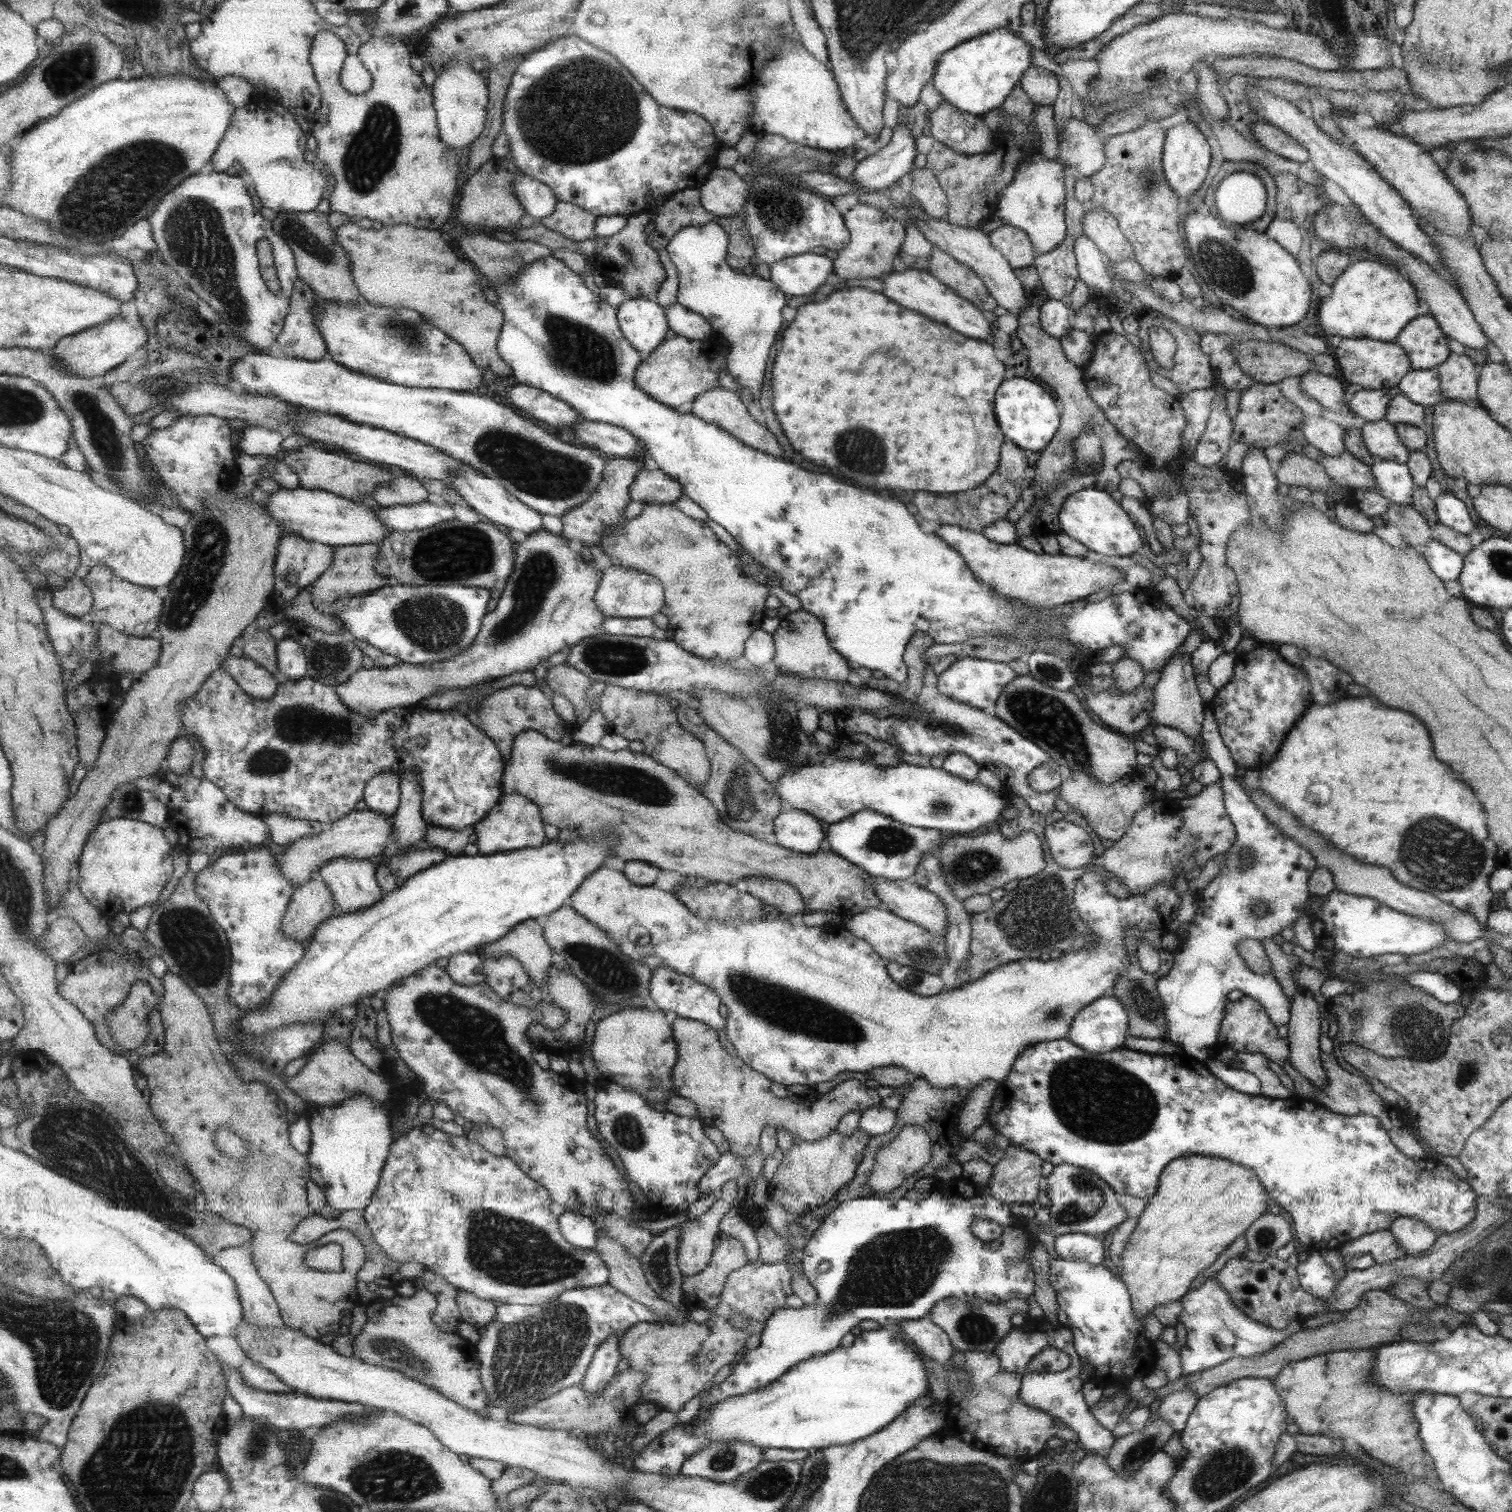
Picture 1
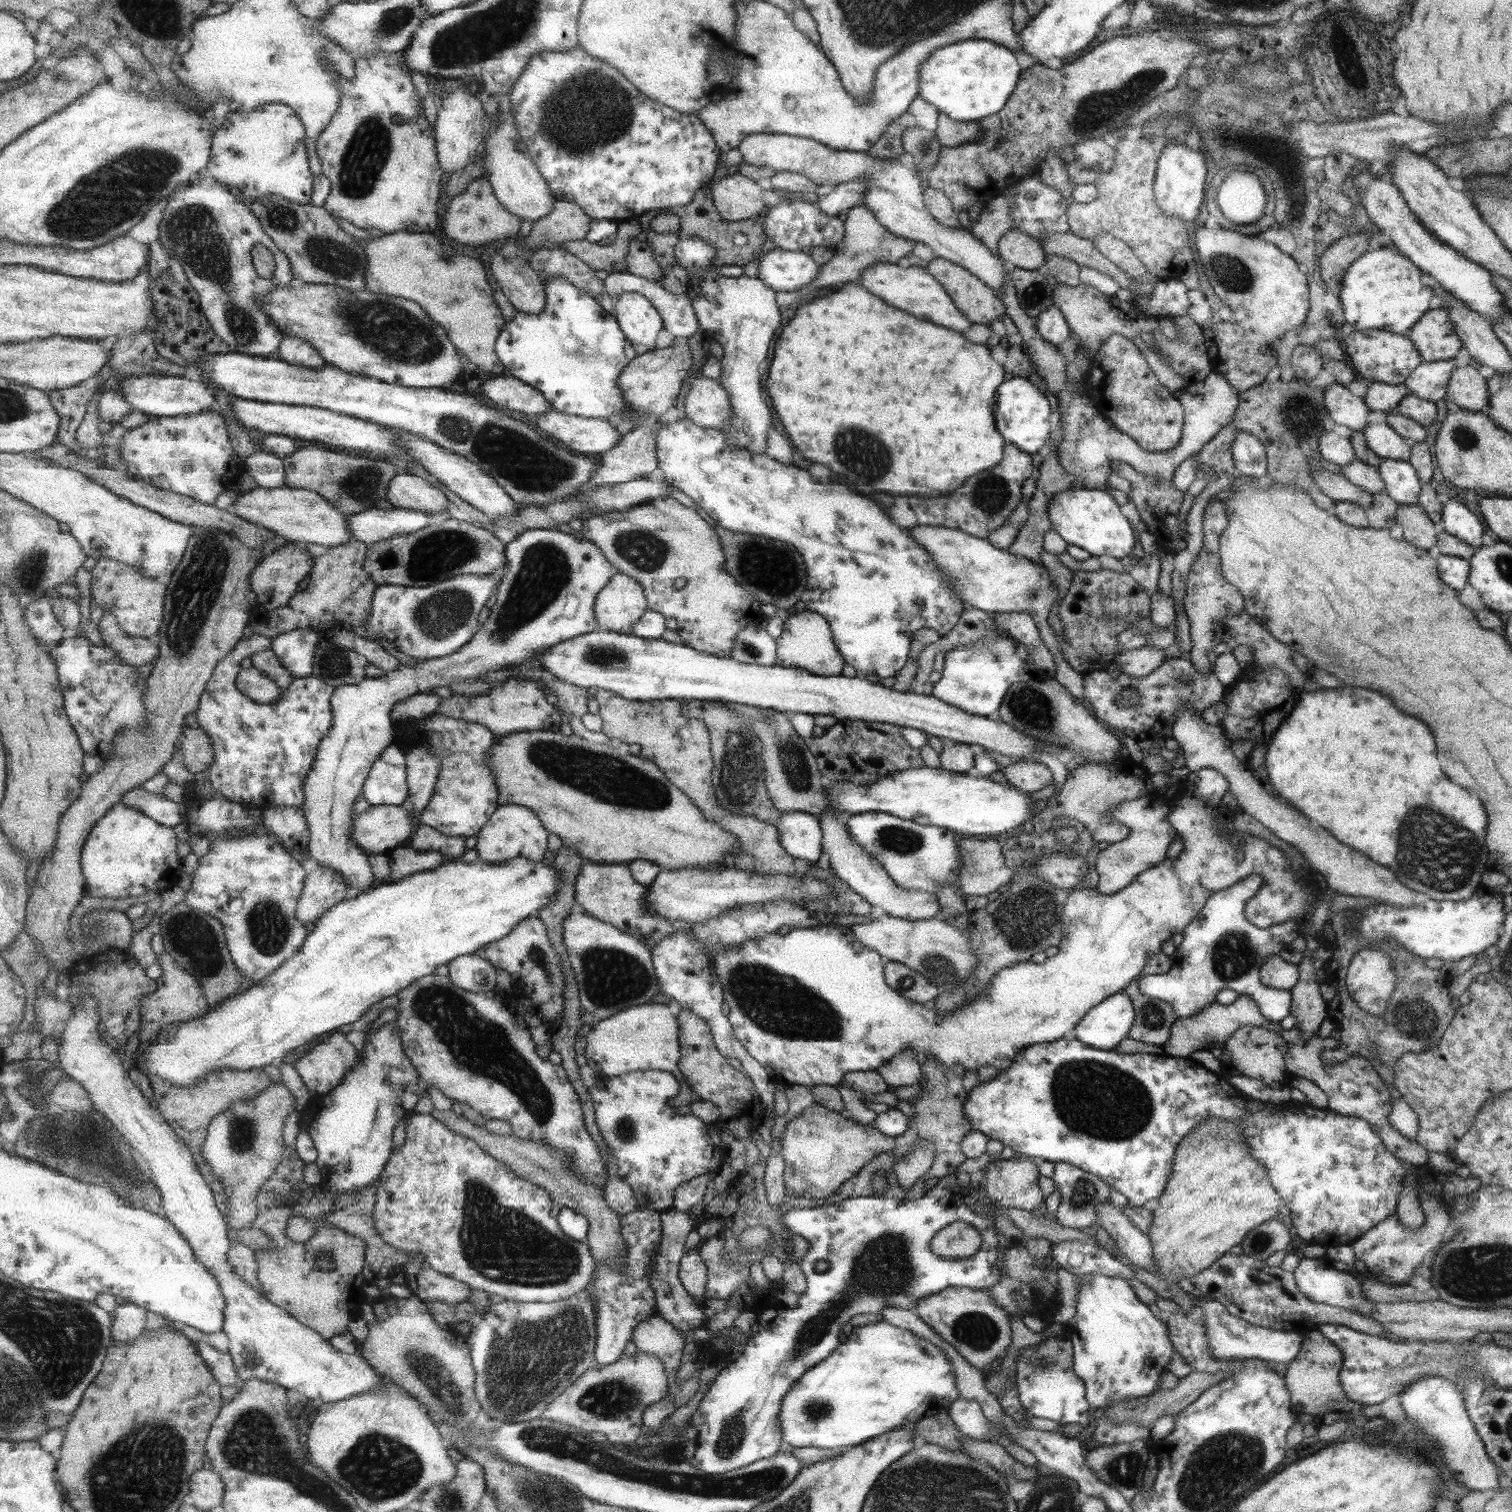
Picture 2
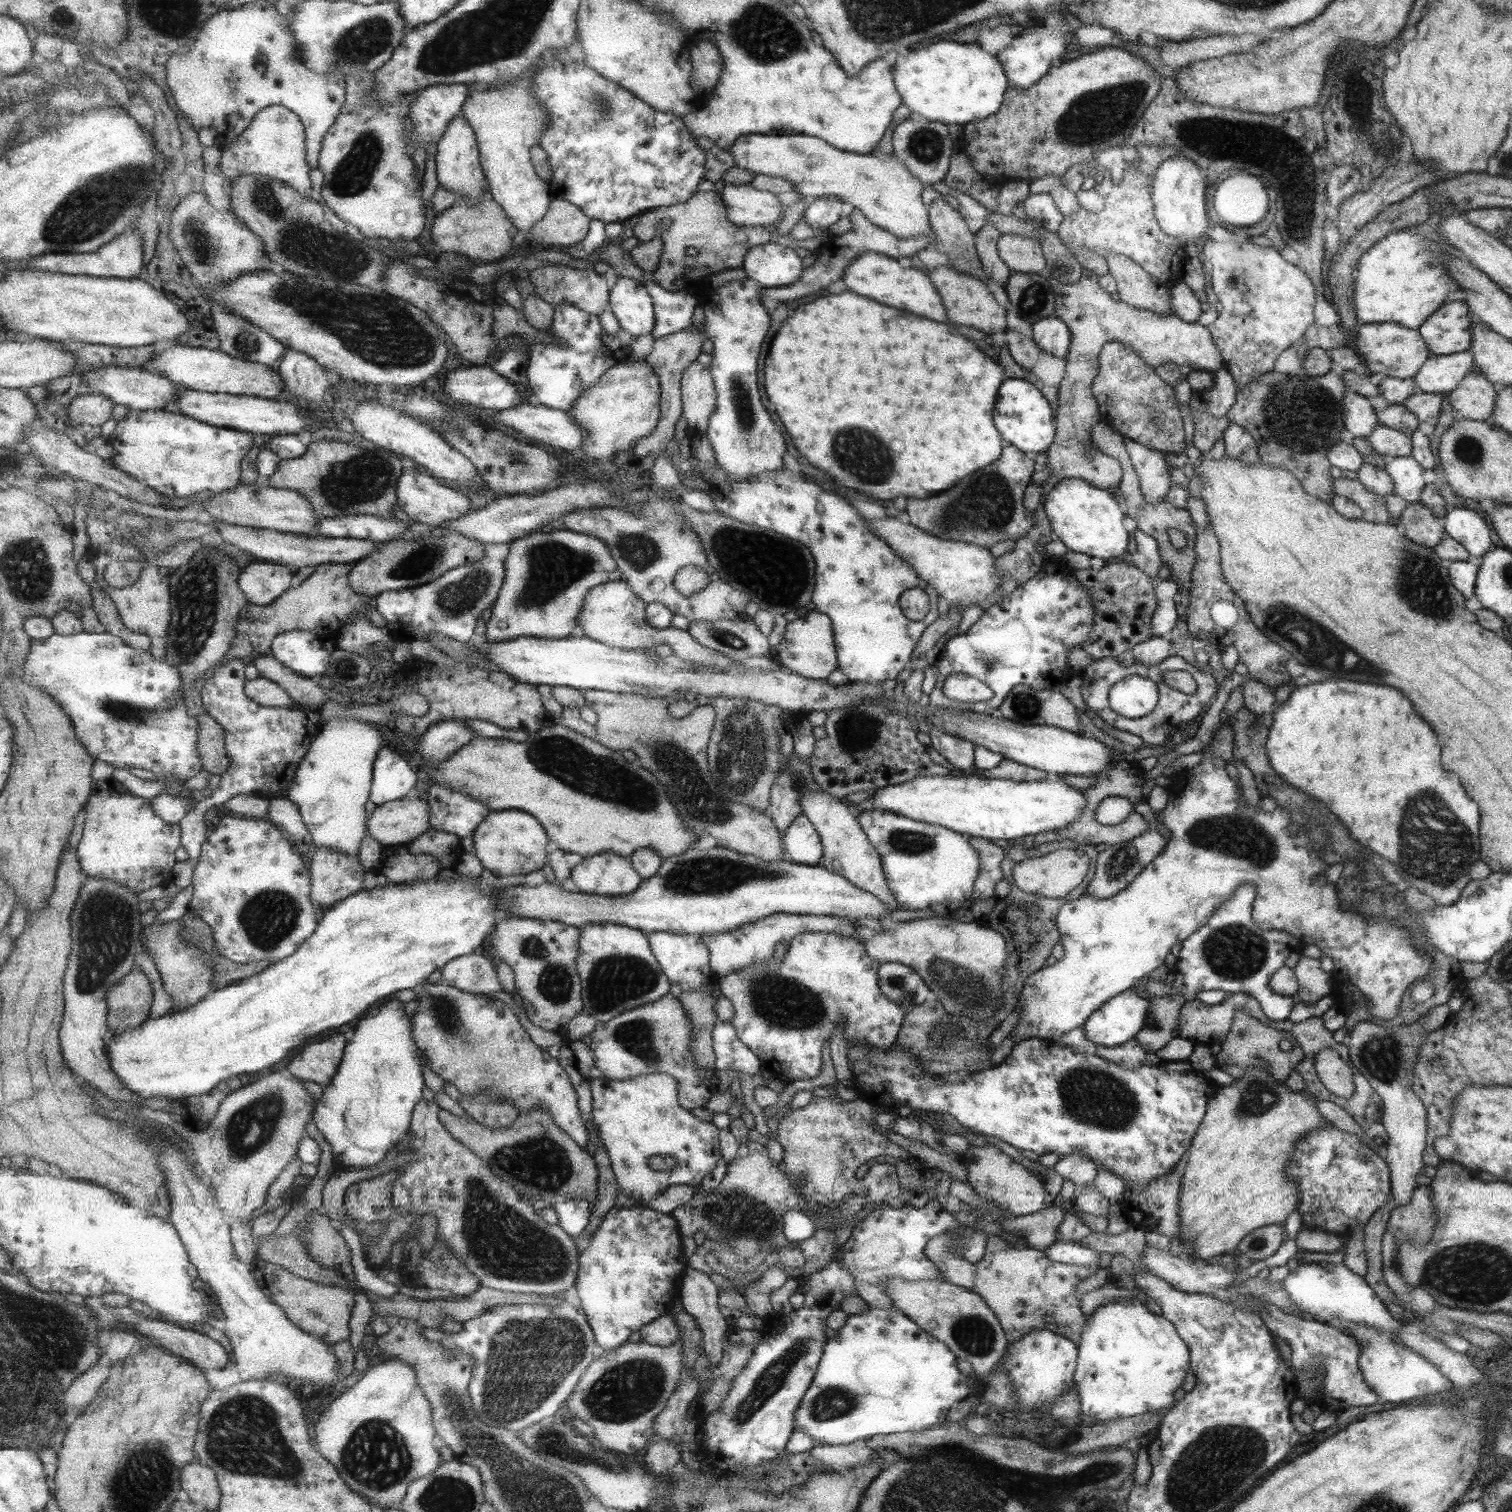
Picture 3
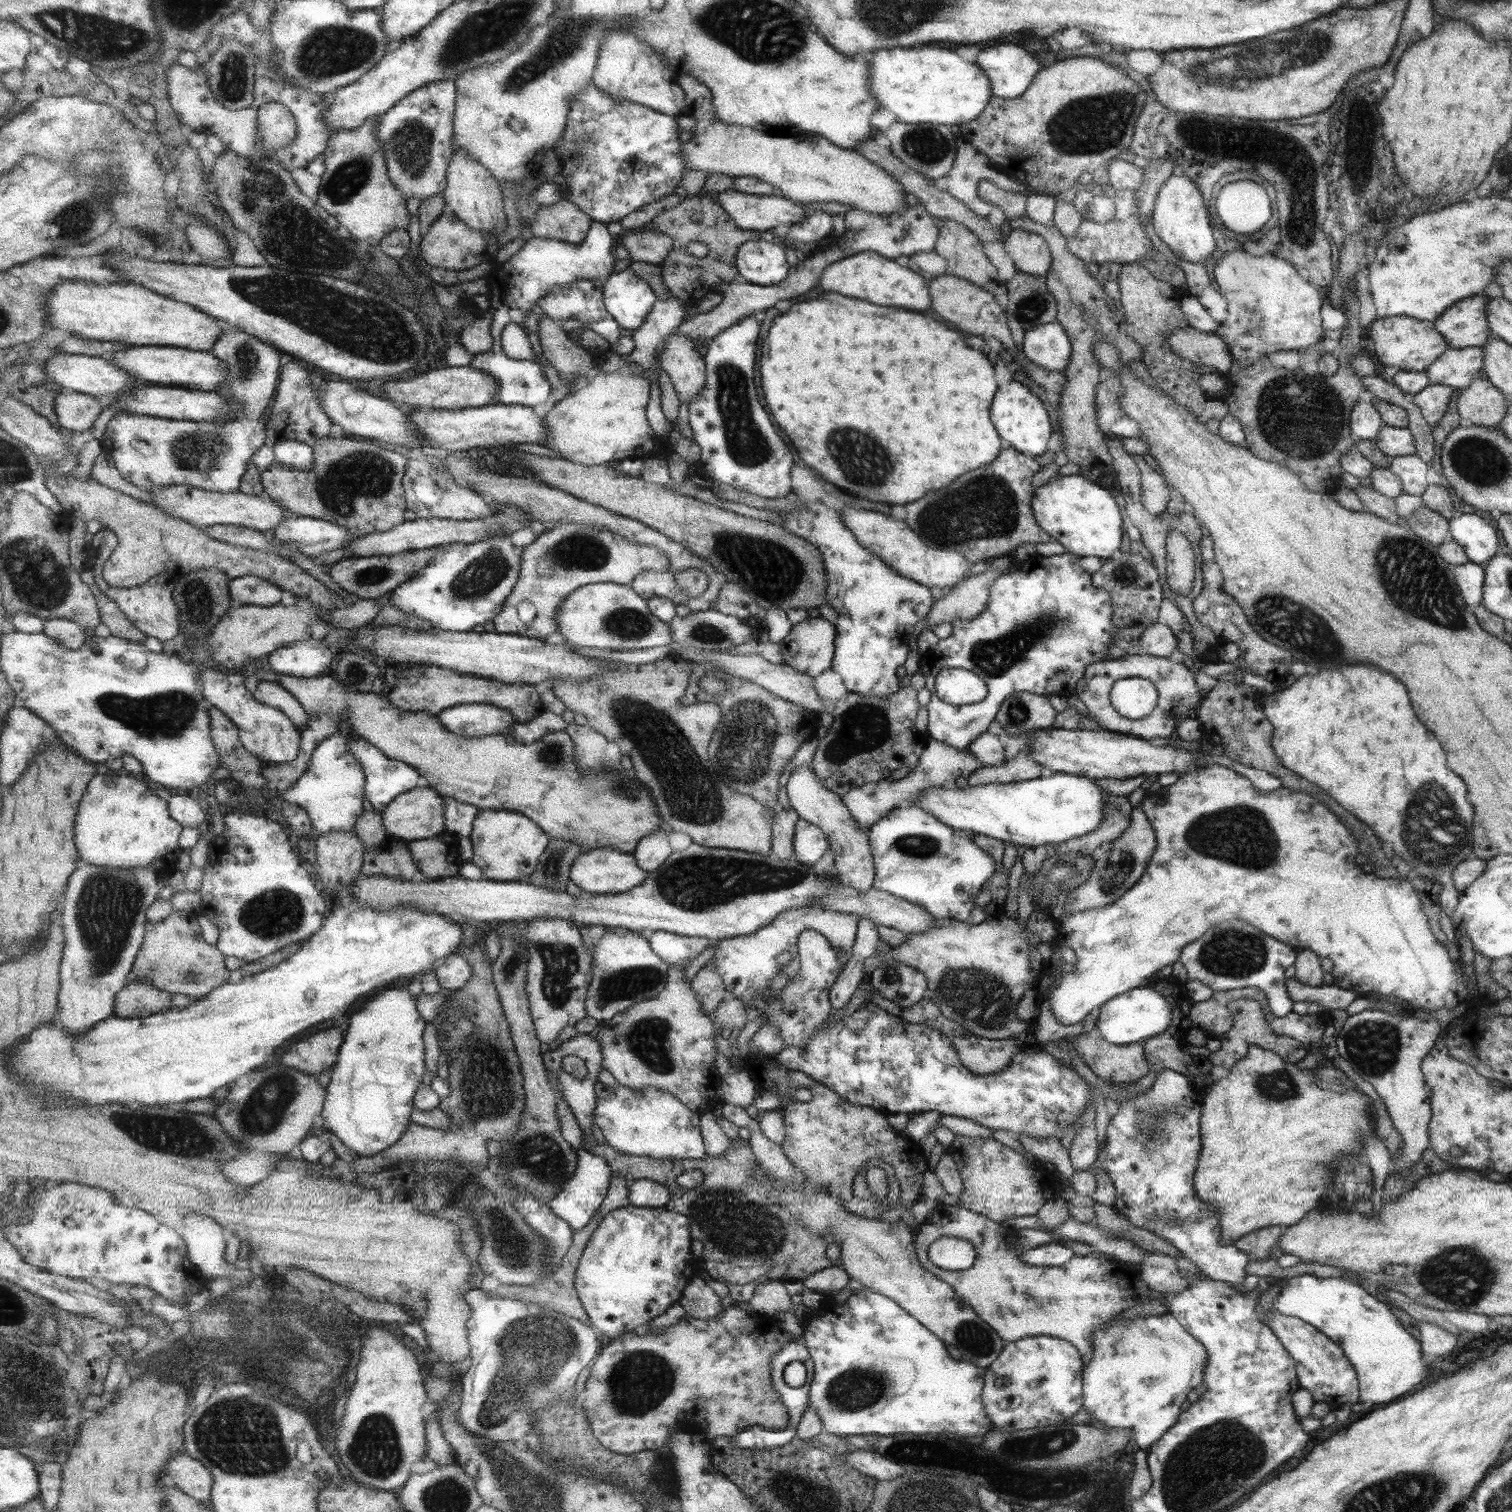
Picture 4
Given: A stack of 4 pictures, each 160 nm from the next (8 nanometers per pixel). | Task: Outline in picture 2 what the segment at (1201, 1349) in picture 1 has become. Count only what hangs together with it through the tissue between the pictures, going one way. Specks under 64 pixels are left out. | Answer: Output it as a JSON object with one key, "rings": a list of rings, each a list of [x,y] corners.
{"rings":[[[1195,1298],[1195,1305],[1203,1310],[1203,1324],[1206,1328],[1210,1355],[1216,1359],[1256,1358],[1260,1361],[1284,1364],[1286,1367],[1302,1348],[1303,1336],[1297,1331],[1280,1331],[1257,1327],[1227,1313],[1222,1303],[1210,1298]]]}

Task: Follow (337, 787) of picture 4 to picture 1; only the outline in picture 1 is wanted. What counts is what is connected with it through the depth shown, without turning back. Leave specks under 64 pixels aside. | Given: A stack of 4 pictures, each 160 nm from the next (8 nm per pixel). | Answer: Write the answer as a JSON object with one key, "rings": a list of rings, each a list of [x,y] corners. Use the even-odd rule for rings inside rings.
{"rings":[[[537,531],[530,534],[516,548],[515,572],[506,582],[504,591],[498,598],[497,606],[487,613],[482,620],[482,629],[473,644],[468,646],[459,656],[454,656],[443,662],[416,665],[400,662],[390,666],[373,666],[369,669],[362,668],[351,678],[337,687],[337,692],[342,701],[353,711],[374,718],[392,708],[408,707],[422,698],[429,698],[437,693],[457,688],[470,688],[482,682],[494,681],[496,678],[511,676],[515,672],[532,671],[539,666],[541,659],[561,652],[563,648],[572,647],[583,639],[594,637],[603,632],[606,616],[599,610],[596,603],[596,594],[602,585],[603,570],[595,563],[587,563],[577,546],[564,535],[556,535],[551,531]],[[563,604],[563,616],[569,614],[565,622],[553,622],[555,610]],[[349,857],[332,858],[320,868],[320,875],[334,892],[335,914],[337,916],[367,910],[369,906],[382,901],[385,892],[379,884],[376,872],[375,859],[354,859]]]}

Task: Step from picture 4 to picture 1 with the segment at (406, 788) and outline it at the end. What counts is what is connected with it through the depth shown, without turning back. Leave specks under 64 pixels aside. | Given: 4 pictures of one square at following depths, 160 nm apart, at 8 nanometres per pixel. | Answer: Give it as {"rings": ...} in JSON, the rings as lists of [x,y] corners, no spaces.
{"rings":[[[393,772],[375,775],[367,784],[364,801],[369,810],[393,818],[402,802],[402,778]]]}

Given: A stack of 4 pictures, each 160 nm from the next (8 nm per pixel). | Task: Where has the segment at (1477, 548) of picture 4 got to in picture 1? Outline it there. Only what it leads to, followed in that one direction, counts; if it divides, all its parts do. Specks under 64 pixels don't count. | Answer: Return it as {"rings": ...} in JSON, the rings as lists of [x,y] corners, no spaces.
{"rings":[[[1451,491],[1439,492],[1439,496],[1434,499],[1436,517],[1439,523],[1457,534],[1469,536],[1473,530],[1471,516],[1461,500],[1451,496]]]}

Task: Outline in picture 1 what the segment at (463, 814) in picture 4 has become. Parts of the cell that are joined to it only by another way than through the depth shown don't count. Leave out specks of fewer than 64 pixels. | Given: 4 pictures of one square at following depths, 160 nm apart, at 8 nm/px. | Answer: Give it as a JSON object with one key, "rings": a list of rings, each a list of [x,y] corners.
{"rings":[[[223,668],[215,670],[202,686],[199,694],[195,698],[186,700],[180,706],[183,713],[183,729],[185,736],[193,742],[192,735],[197,737],[198,742],[205,748],[205,761],[203,763],[204,777],[218,784],[223,793],[240,810],[251,813],[255,816],[265,818],[271,814],[285,814],[301,820],[318,820],[319,822],[334,823],[345,818],[355,811],[357,802],[364,800],[365,790],[371,778],[383,772],[393,772],[393,774],[405,774],[407,770],[415,770],[419,778],[419,786],[423,788],[423,810],[424,818],[430,826],[449,828],[452,830],[466,830],[466,828],[479,824],[501,803],[504,796],[503,780],[506,771],[506,760],[496,743],[490,736],[487,736],[480,728],[477,728],[466,715],[459,712],[457,708],[453,710],[435,711],[425,709],[419,704],[408,707],[392,708],[386,710],[374,718],[367,718],[358,712],[353,712],[339,696],[337,688],[329,686],[327,683],[319,682],[318,679],[305,678],[299,680],[281,678],[278,693],[270,699],[251,697],[244,691],[234,676]]]}

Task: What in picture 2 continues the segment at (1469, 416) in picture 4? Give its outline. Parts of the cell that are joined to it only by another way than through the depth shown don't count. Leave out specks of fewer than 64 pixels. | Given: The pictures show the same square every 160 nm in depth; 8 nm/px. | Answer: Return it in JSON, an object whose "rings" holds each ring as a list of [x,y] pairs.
{"rings":[[[1464,361],[1452,372],[1446,388],[1445,399],[1460,409],[1483,412],[1483,406],[1487,406],[1488,384],[1485,380],[1479,380],[1477,370]]]}

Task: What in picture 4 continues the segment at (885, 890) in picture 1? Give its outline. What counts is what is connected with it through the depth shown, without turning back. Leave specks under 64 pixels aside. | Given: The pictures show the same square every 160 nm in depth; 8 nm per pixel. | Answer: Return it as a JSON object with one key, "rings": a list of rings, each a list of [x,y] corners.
{"rings":[[[808,766],[791,767],[786,794],[790,808],[798,815],[798,818],[813,823],[823,831],[823,834],[826,834],[833,854],[835,872],[837,872],[840,882],[858,890],[858,892],[868,892],[874,882],[868,832],[858,828],[841,798],[823,786],[823,783],[819,782],[817,776]]]}

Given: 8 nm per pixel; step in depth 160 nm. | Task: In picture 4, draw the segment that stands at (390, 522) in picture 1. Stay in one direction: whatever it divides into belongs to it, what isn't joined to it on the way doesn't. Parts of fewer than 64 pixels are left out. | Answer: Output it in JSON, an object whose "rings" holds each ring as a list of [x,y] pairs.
{"rings":[[[289,515],[277,528],[274,528],[272,534],[276,540],[290,542],[303,554],[310,557],[321,556],[323,552],[331,552],[331,550],[337,550],[337,548],[344,548],[346,543],[351,541],[351,535],[344,526],[317,518],[297,517],[294,515]]]}

